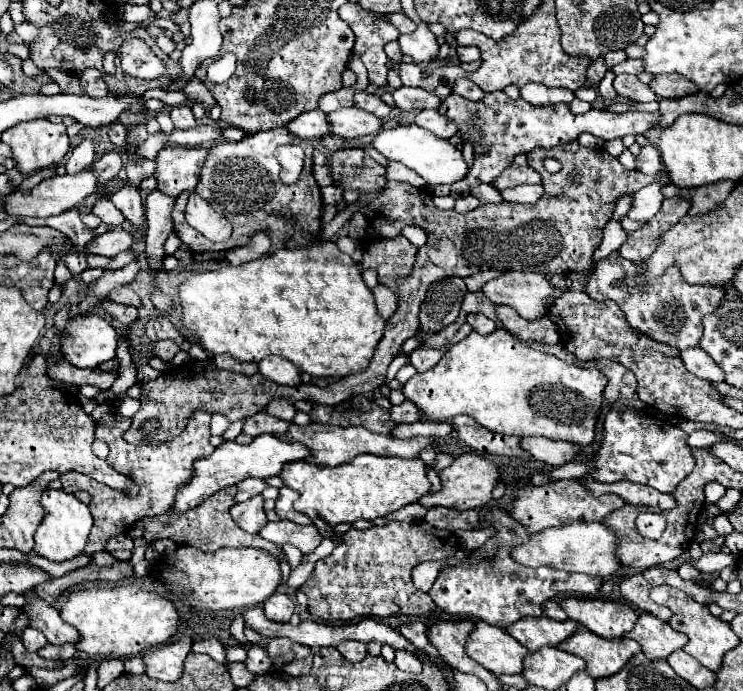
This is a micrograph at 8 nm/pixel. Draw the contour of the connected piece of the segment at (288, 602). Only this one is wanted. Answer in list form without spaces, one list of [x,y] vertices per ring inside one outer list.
[[[274,593],[268,597],[268,601],[264,603],[264,613],[268,619],[278,621],[278,623],[286,623],[290,621],[292,613],[294,613],[294,601],[286,595],[286,593]]]

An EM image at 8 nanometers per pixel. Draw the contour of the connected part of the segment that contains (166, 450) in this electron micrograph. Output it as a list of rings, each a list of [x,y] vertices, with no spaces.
[[[110,411],[96,423],[96,439],[106,441],[106,445],[110,447],[110,455],[106,459],[108,465],[138,483],[138,487],[140,487],[138,497],[128,497],[126,493],[108,486],[98,486],[98,481],[90,479],[88,475],[82,475],[82,473],[70,471],[70,473],[60,475],[64,491],[72,493],[76,489],[84,489],[84,491],[92,493],[92,503],[88,507],[94,517],[94,527],[90,531],[84,553],[102,551],[110,537],[114,537],[118,533],[128,533],[130,529],[126,529],[126,527],[132,527],[142,517],[154,517],[154,515],[168,513],[174,505],[178,489],[186,483],[190,483],[190,479],[192,479],[194,461],[198,457],[208,457],[214,451],[214,447],[210,445],[210,415],[208,413],[202,413],[202,411],[194,413],[190,417],[186,429],[182,431],[182,435],[178,435],[176,439],[162,443],[162,445],[130,445],[130,443],[126,443],[122,439],[122,435],[130,429],[131,422],[131,418],[122,417],[118,411]]]

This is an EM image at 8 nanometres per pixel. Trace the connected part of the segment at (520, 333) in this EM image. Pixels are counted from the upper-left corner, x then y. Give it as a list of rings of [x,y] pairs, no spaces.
[[[496,305],[496,315],[498,315],[498,321],[504,325],[504,329],[510,331],[520,341],[532,341],[532,343],[544,343],[544,345],[560,343],[558,329],[554,327],[554,323],[550,323],[548,317],[528,321],[528,319],[522,319],[514,309],[506,305]]]

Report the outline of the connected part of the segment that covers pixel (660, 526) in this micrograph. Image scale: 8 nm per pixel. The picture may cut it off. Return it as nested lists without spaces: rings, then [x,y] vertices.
[[[640,513],[636,519],[636,531],[642,537],[658,539],[666,529],[666,517],[662,513]]]

